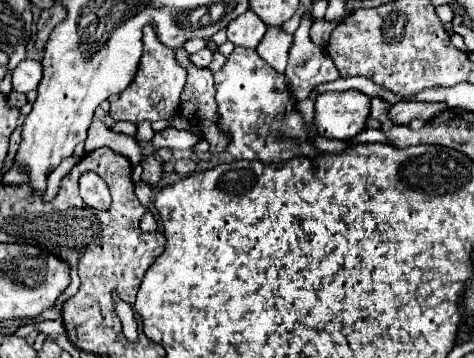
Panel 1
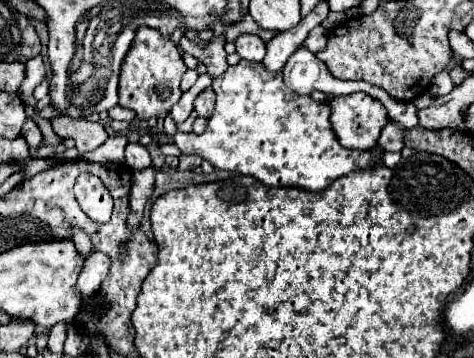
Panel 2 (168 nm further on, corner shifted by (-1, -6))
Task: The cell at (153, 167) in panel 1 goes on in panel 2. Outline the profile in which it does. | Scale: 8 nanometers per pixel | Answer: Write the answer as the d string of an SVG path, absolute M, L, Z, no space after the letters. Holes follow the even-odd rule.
M130 142L126 146L126 164L132 168L132 170L142 170L142 168L148 168L152 164L152 158L148 154L148 150L138 144L138 142Z

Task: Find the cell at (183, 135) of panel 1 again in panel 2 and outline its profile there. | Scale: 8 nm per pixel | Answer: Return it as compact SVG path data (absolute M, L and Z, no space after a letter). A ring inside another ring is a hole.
M240 60L236 66L230 66L222 76L214 78L212 90L216 92L216 106L206 130L202 134L176 132L174 144L186 154L198 154L214 168L252 176L270 188L294 186L306 192L322 192L340 176L380 164L382 152L374 154L370 150L346 150L338 142L338 138L334 138L334 130L330 130L328 102L316 102L310 96L294 94L282 82L282 74L268 72L260 62Z

